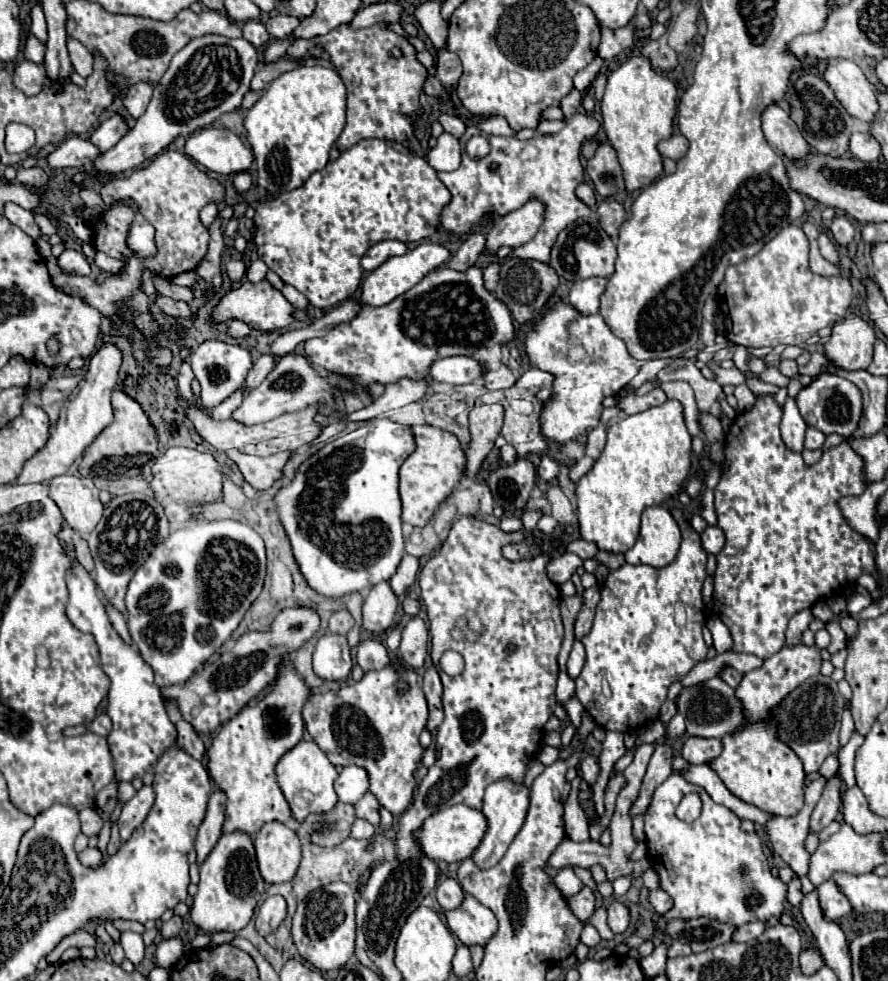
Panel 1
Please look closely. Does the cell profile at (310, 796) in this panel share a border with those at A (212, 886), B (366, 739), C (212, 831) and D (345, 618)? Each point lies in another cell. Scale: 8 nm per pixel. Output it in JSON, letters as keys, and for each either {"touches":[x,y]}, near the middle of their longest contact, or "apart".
{"A":"apart","B":{"touches":[324,752]},"C":"apart","D":"apart"}

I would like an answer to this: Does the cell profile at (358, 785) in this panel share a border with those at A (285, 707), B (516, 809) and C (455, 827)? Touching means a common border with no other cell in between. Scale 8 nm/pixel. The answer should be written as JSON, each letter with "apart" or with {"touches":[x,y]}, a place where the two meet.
{"A":"apart","B":"apart","C":"apart"}

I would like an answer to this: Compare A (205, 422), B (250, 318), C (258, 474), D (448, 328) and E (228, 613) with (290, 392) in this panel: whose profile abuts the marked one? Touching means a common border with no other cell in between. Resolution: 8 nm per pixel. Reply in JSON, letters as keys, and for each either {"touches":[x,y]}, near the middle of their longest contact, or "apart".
{"A":{"touches":[274,418]},"B":"apart","C":"apart","D":{"touches":[339,374]},"E":"apart"}

